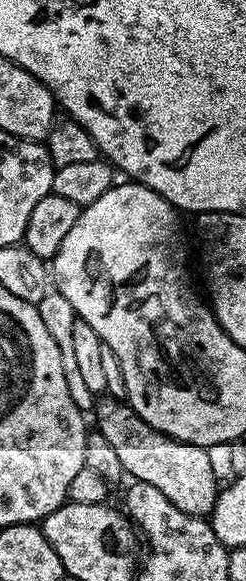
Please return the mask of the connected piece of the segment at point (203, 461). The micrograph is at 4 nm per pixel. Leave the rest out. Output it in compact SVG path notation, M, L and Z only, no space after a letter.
M100 396L93 406L94 413L94 428L105 435L114 453L121 458L121 467L128 478L157 487L161 495L189 515L206 518L212 513L219 498L221 482L216 477L214 465L209 461L204 446L166 437L161 431L149 427L149 423L137 416L126 400L118 397Z

